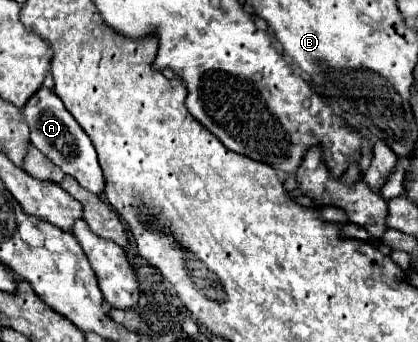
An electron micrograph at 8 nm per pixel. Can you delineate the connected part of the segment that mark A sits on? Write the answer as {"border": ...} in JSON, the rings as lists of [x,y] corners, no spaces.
{"border":[[[42,86],[22,108],[22,116],[24,122],[30,128],[30,142],[42,152],[46,154],[56,166],[60,166],[66,174],[74,176],[82,188],[100,194],[104,188],[104,176],[102,170],[98,166],[98,158],[96,158],[96,150],[90,142],[90,138],[86,136],[86,132],[80,128],[80,124],[72,118],[72,114],[66,110],[66,106],[62,104],[62,100],[48,90],[46,86]]]}

